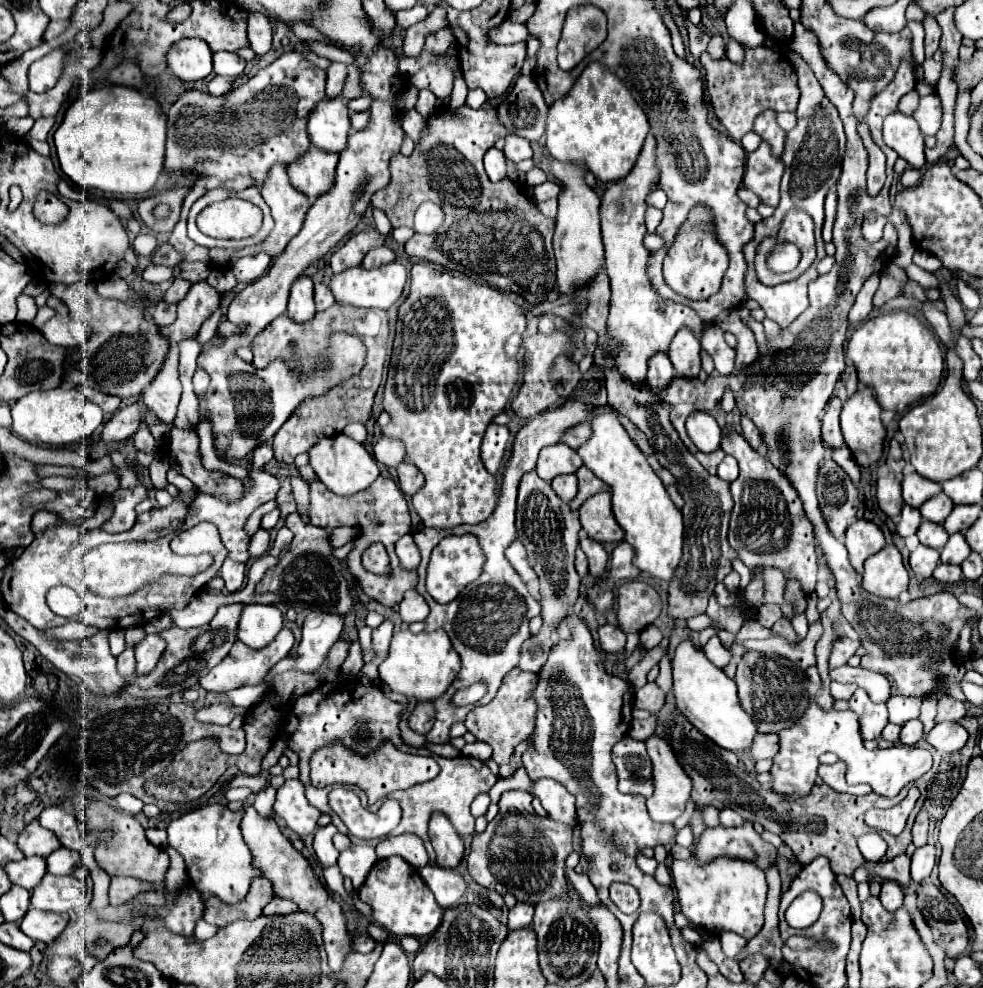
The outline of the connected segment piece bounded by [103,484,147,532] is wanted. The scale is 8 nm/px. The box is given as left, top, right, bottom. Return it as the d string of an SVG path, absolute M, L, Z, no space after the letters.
M135 486L133 490L123 490L119 488L113 496L113 506L115 506L115 512L113 516L103 524L103 530L107 532L123 532L123 530L129 530L133 524L135 524L135 506L147 498L147 490L145 486Z

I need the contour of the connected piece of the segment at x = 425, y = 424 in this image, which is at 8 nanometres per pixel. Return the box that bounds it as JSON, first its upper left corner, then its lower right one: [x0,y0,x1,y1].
[383,262,525,530]

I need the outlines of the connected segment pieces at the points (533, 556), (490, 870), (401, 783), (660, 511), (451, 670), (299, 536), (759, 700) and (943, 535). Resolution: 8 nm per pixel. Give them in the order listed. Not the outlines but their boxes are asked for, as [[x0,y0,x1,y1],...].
[[517,470,581,672],[467,790,571,904],[311,744,439,802],[577,410,683,582],[379,630,461,702],[257,514,355,616],[735,652,809,732],[917,520,949,550]]

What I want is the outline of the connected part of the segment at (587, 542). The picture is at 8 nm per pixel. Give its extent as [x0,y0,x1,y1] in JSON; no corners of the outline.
[581,534,609,578]

